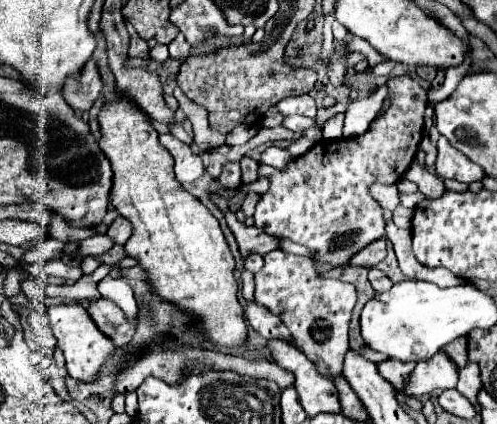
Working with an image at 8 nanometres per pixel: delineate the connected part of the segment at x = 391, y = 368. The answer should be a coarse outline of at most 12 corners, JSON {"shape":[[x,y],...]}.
{"shape":[[393,359],[377,365],[379,373],[395,387],[403,389],[415,363]]}

